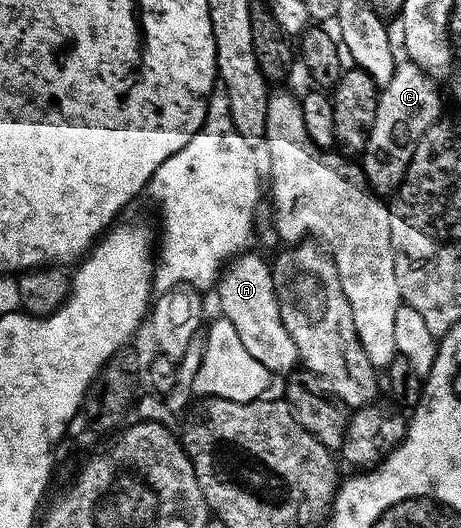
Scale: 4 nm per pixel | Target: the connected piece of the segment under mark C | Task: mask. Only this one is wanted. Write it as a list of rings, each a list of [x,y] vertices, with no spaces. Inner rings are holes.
[[[408,60],[398,61],[391,80],[380,87],[375,108],[375,124],[363,155],[365,179],[373,193],[392,196],[397,193],[413,159],[418,140],[442,117],[441,94],[432,77]]]

